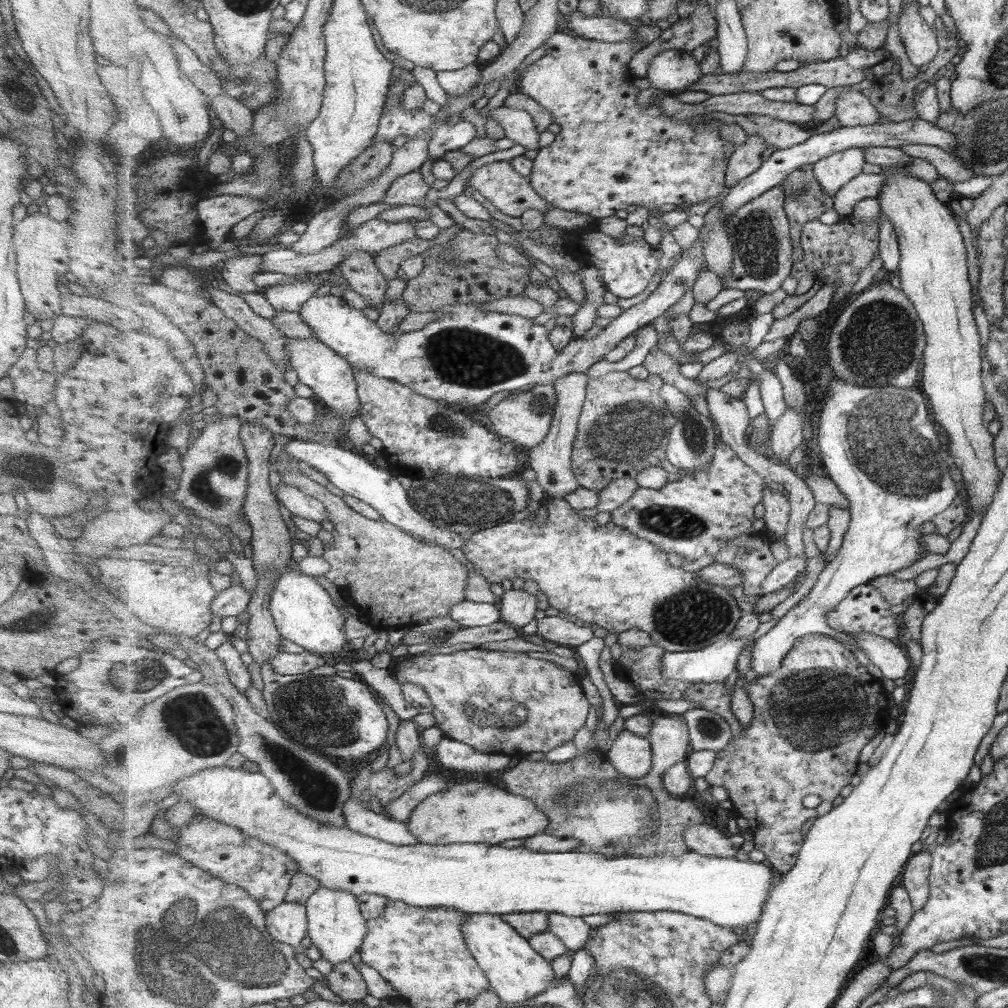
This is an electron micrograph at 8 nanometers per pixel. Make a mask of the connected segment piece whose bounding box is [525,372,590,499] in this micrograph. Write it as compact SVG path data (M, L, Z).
M574 372L554 382L557 402L553 409L549 434L543 442L526 452L525 466L534 470L536 480L539 481L548 499L563 499L581 488L572 469L572 456L589 381L590 376L587 373Z

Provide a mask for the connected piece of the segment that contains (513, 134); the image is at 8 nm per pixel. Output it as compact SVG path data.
M502 104L490 110L487 117L498 121L507 139L522 145L527 150L540 150L541 136L530 112Z

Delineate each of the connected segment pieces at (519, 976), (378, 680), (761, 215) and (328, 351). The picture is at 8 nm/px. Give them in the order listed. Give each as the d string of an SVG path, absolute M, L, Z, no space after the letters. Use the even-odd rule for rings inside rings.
M468 914L462 926L469 948L472 949L480 968L484 970L493 991L508 1006L517 1006L527 1003L543 995L558 982L551 961L541 956L528 938L521 936L513 925L505 922L497 914Z
M369 660L352 662L349 668L362 675L363 680L392 707L400 720L409 720L419 714L419 710L415 706L410 707L409 702L405 700L401 683L394 677L393 670L372 666Z
M783 182L760 197L751 199L725 220L725 228L734 246L734 261L732 272L720 278L724 289L761 290L764 294L773 294L781 289L783 282L792 274L795 264L794 243L785 203Z
M315 337L290 338L286 342L286 351L299 381L309 386L325 406L333 409L347 420L351 420L355 415L360 416L358 410L361 401L358 395L355 367L344 356Z

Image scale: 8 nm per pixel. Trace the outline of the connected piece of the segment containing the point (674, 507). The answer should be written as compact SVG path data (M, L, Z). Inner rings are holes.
M723 442L717 443L714 466L691 475L682 474L677 481L660 490L641 487L635 495L611 514L611 522L635 533L640 538L657 544L661 550L683 557L683 564L705 555L713 557L715 563L727 563L742 570L745 580L742 585L747 596L761 596L765 579L781 562L763 546L763 556L749 556L747 546L735 546L733 542L741 536L757 536L753 528L755 506L762 502L763 491L770 483L751 466L738 452Z

